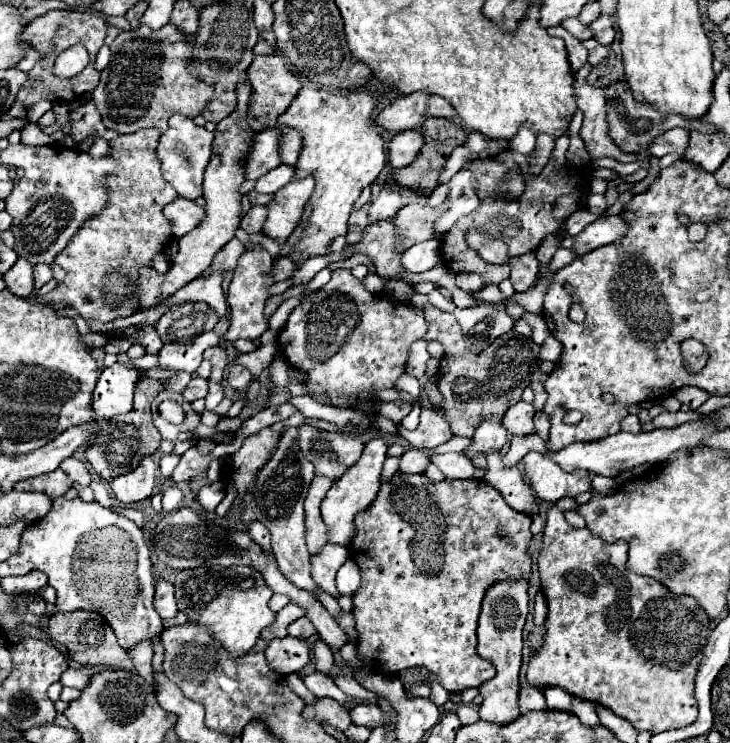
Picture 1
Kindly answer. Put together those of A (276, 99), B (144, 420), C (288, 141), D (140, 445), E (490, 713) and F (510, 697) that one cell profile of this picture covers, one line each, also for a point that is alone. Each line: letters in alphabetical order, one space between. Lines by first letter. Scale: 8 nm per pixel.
A
B D
C
E F

